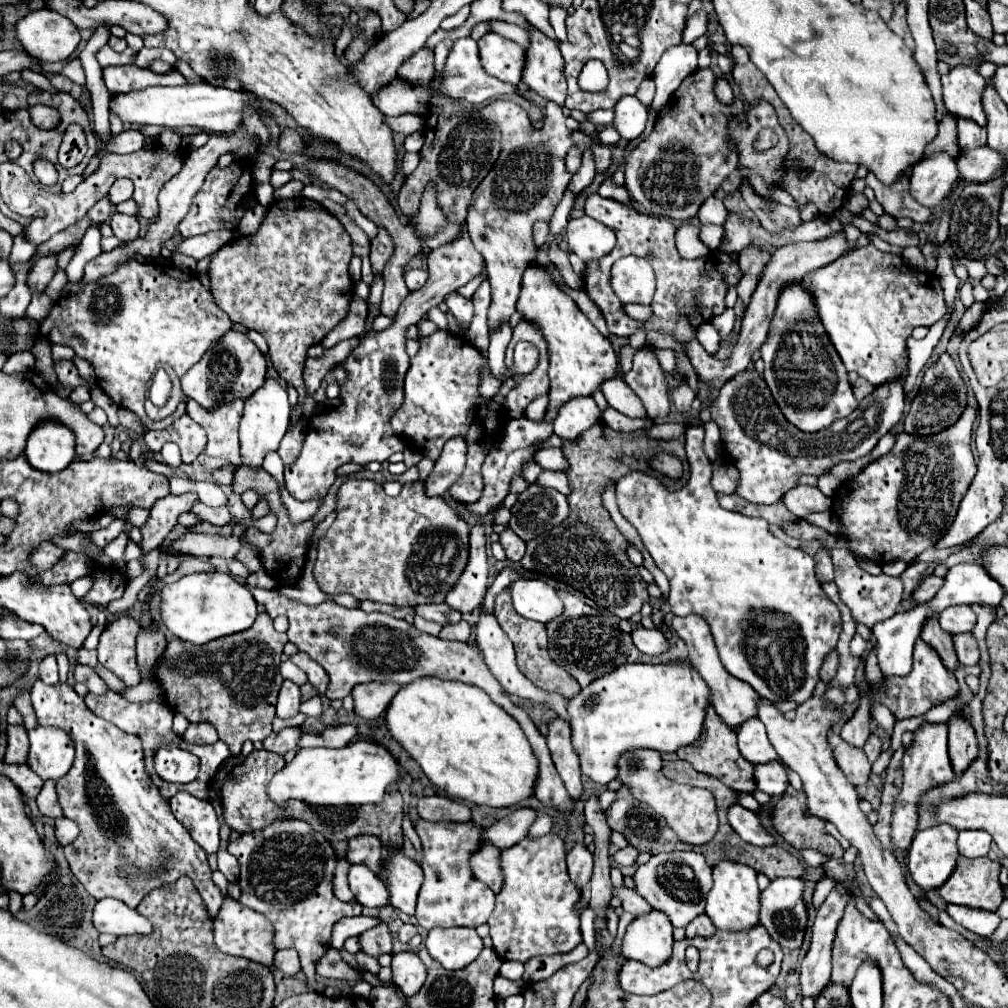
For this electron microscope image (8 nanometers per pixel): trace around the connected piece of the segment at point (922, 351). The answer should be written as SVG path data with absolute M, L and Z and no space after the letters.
M947 315L945 318L938 321L930 328L927 336L921 340L916 340L914 338L907 339L909 375L905 380L903 387L906 394L913 390L918 378L918 373L922 371L931 357L934 346L937 345L939 337L942 336L950 319L951 315Z

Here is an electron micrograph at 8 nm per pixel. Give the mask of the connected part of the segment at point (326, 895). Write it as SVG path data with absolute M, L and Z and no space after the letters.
M279 817L279 819L275 819L275 823L267 825L265 829L241 833L235 841L229 843L227 851L231 855L235 855L241 865L241 873L239 873L239 881L237 881L241 887L239 903L247 905L247 907L255 909L257 913L263 913L267 919L271 919L271 923L275 927L275 947L277 949L287 949L287 947L297 949L308 984L314 991L322 993L326 986L316 981L315 965L331 949L333 925L343 917L361 915L361 909L363 909L355 901L343 903L333 895L331 883L333 883L333 871L337 865L337 855L335 855L331 843L321 833L313 831L309 827L309 823L305 823L305 821Z

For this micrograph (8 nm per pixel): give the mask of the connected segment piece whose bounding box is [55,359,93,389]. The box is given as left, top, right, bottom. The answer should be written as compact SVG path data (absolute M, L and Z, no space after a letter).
M61 359L55 363L57 367L57 377L61 383L69 385L71 389L75 389L77 385L87 385L87 387L93 387L93 381L83 381L77 373L77 367L73 365L73 361L67 361L67 359Z

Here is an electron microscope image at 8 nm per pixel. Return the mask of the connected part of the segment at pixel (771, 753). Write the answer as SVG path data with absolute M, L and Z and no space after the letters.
M751 719L751 723L745 723L745 727L739 727L737 741L739 741L741 755L751 765L765 765L777 761L777 753L769 743L765 727L759 719Z

